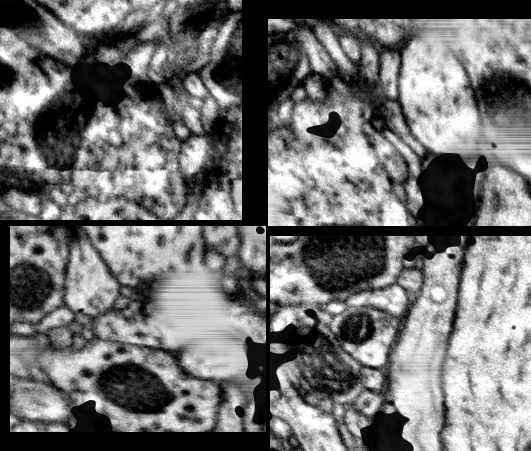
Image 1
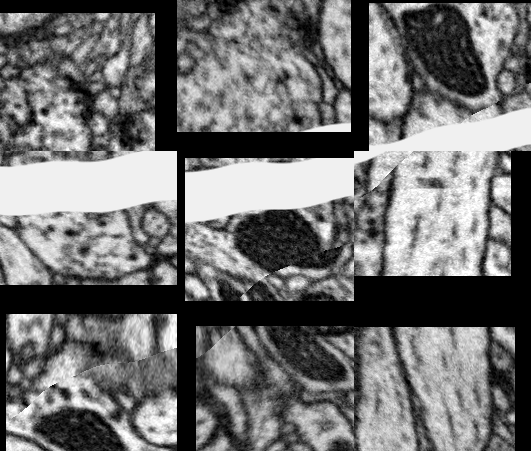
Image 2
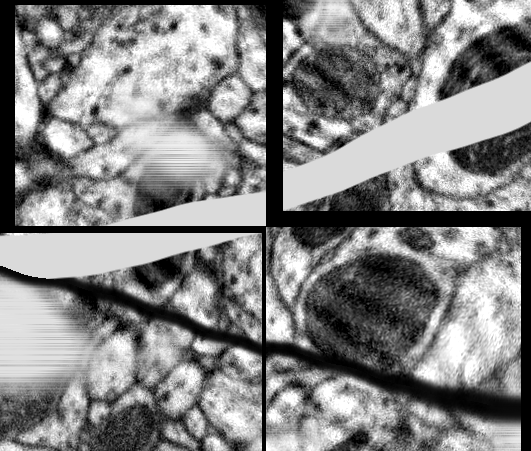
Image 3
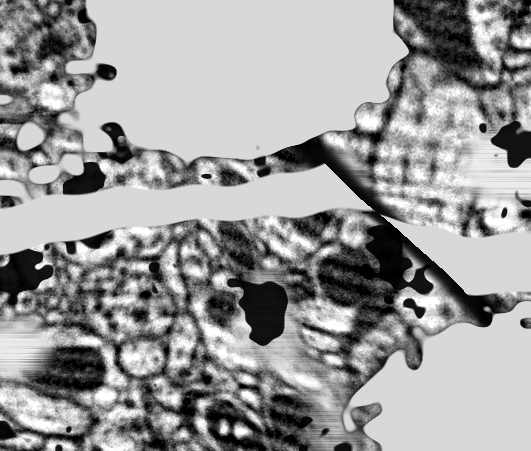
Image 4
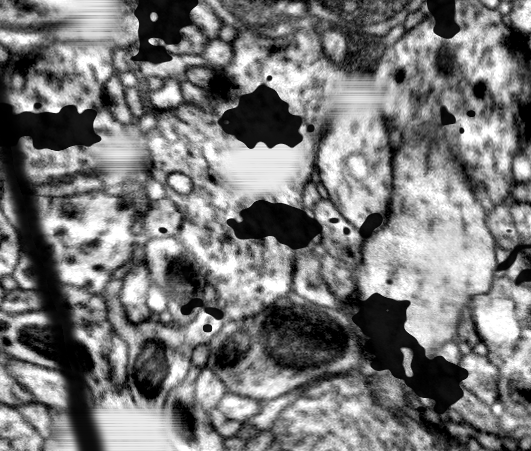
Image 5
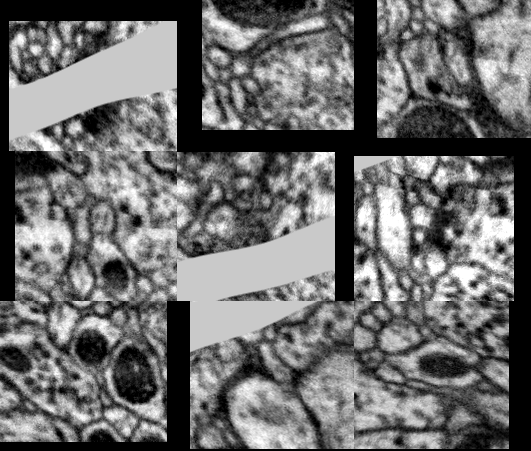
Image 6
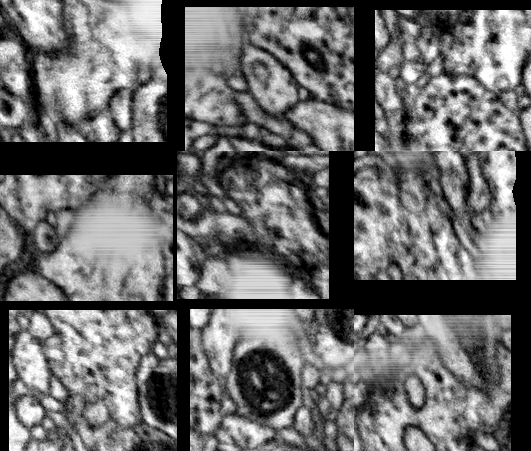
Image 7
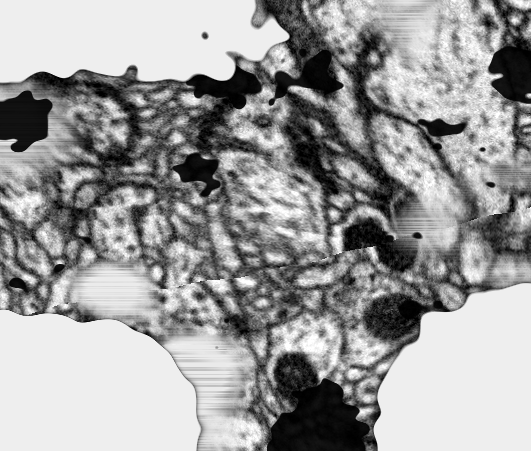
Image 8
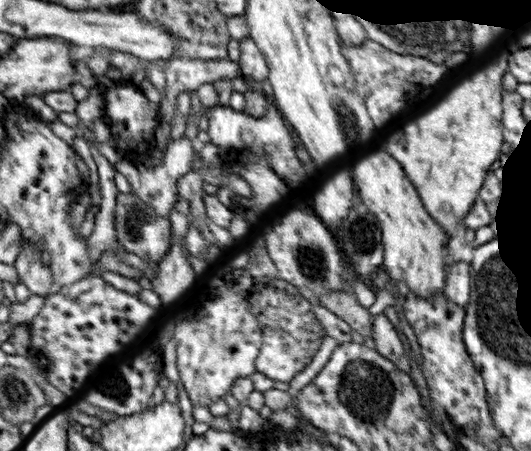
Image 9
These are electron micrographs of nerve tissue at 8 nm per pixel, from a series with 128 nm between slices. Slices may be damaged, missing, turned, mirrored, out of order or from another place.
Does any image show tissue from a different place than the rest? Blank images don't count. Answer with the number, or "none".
3

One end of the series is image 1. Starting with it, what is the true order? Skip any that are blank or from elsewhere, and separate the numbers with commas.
1, 2, 4, 5, 6, 7, 8, 9

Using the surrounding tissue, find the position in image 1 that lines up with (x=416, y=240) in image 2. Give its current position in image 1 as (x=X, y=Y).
(x=478, y=310)

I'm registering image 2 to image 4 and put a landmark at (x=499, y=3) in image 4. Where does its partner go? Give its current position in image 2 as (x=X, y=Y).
(x=496, y=27)

